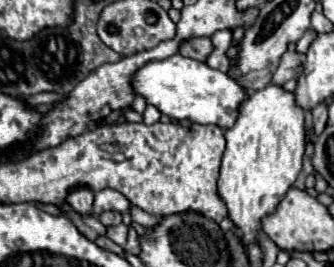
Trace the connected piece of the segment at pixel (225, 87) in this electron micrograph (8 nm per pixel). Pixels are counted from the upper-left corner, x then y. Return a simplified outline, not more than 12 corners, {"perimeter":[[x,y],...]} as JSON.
{"perimeter":[[172,55],[134,75],[170,119],[230,129],[248,93],[206,63]]}

